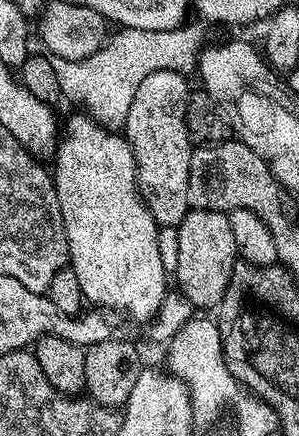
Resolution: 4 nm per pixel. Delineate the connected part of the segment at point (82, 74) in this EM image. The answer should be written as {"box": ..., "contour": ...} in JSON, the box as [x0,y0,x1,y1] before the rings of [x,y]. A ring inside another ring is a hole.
{"box":[46,23,204,130],"contour":[[[193,23],[172,31],[140,31],[119,28],[92,55],[79,61],[60,59],[60,55],[46,53],[48,63],[60,79],[60,91],[68,102],[75,101],[89,116],[105,129],[121,130],[128,119],[128,107],[136,96],[136,87],[152,75],[152,71],[176,71],[190,75],[198,68],[198,54],[204,48],[202,33]]]}

